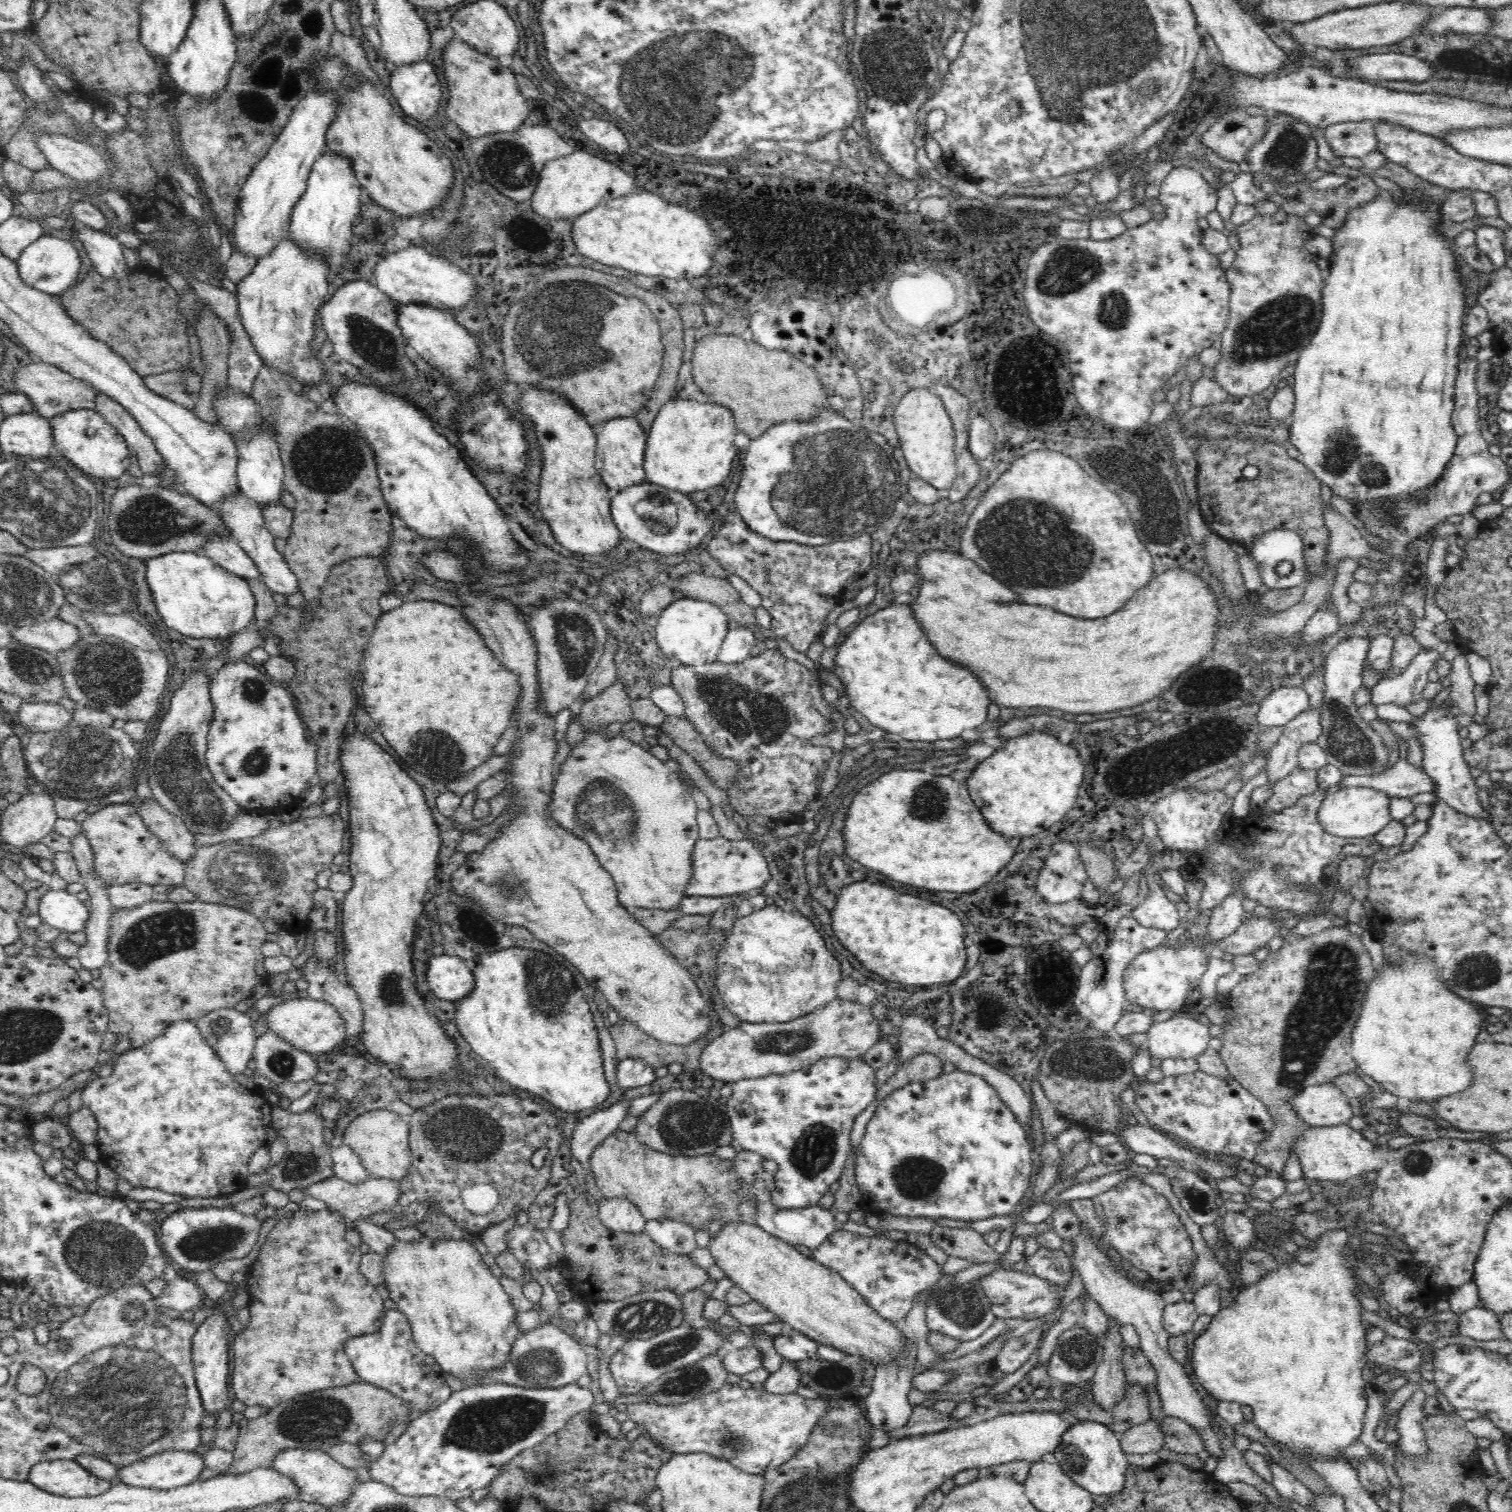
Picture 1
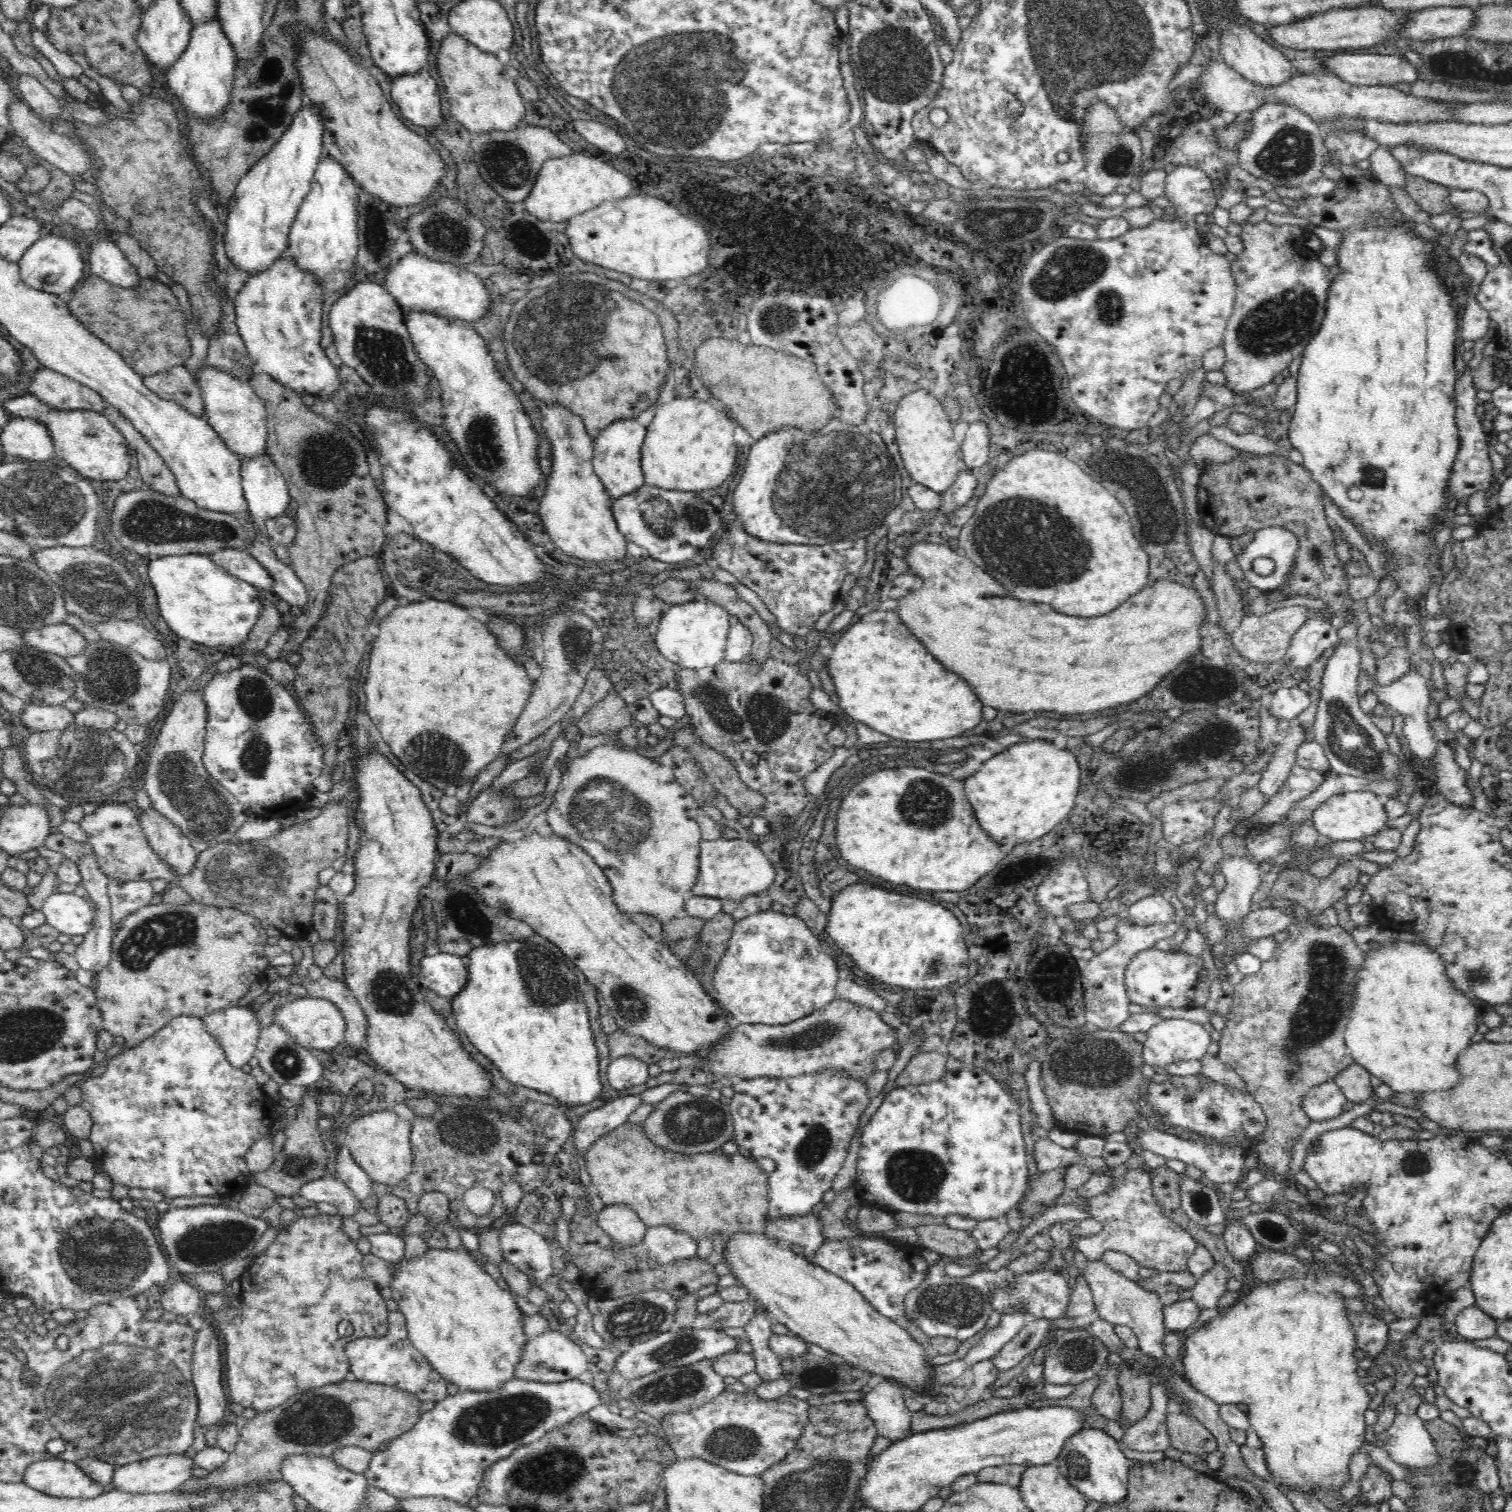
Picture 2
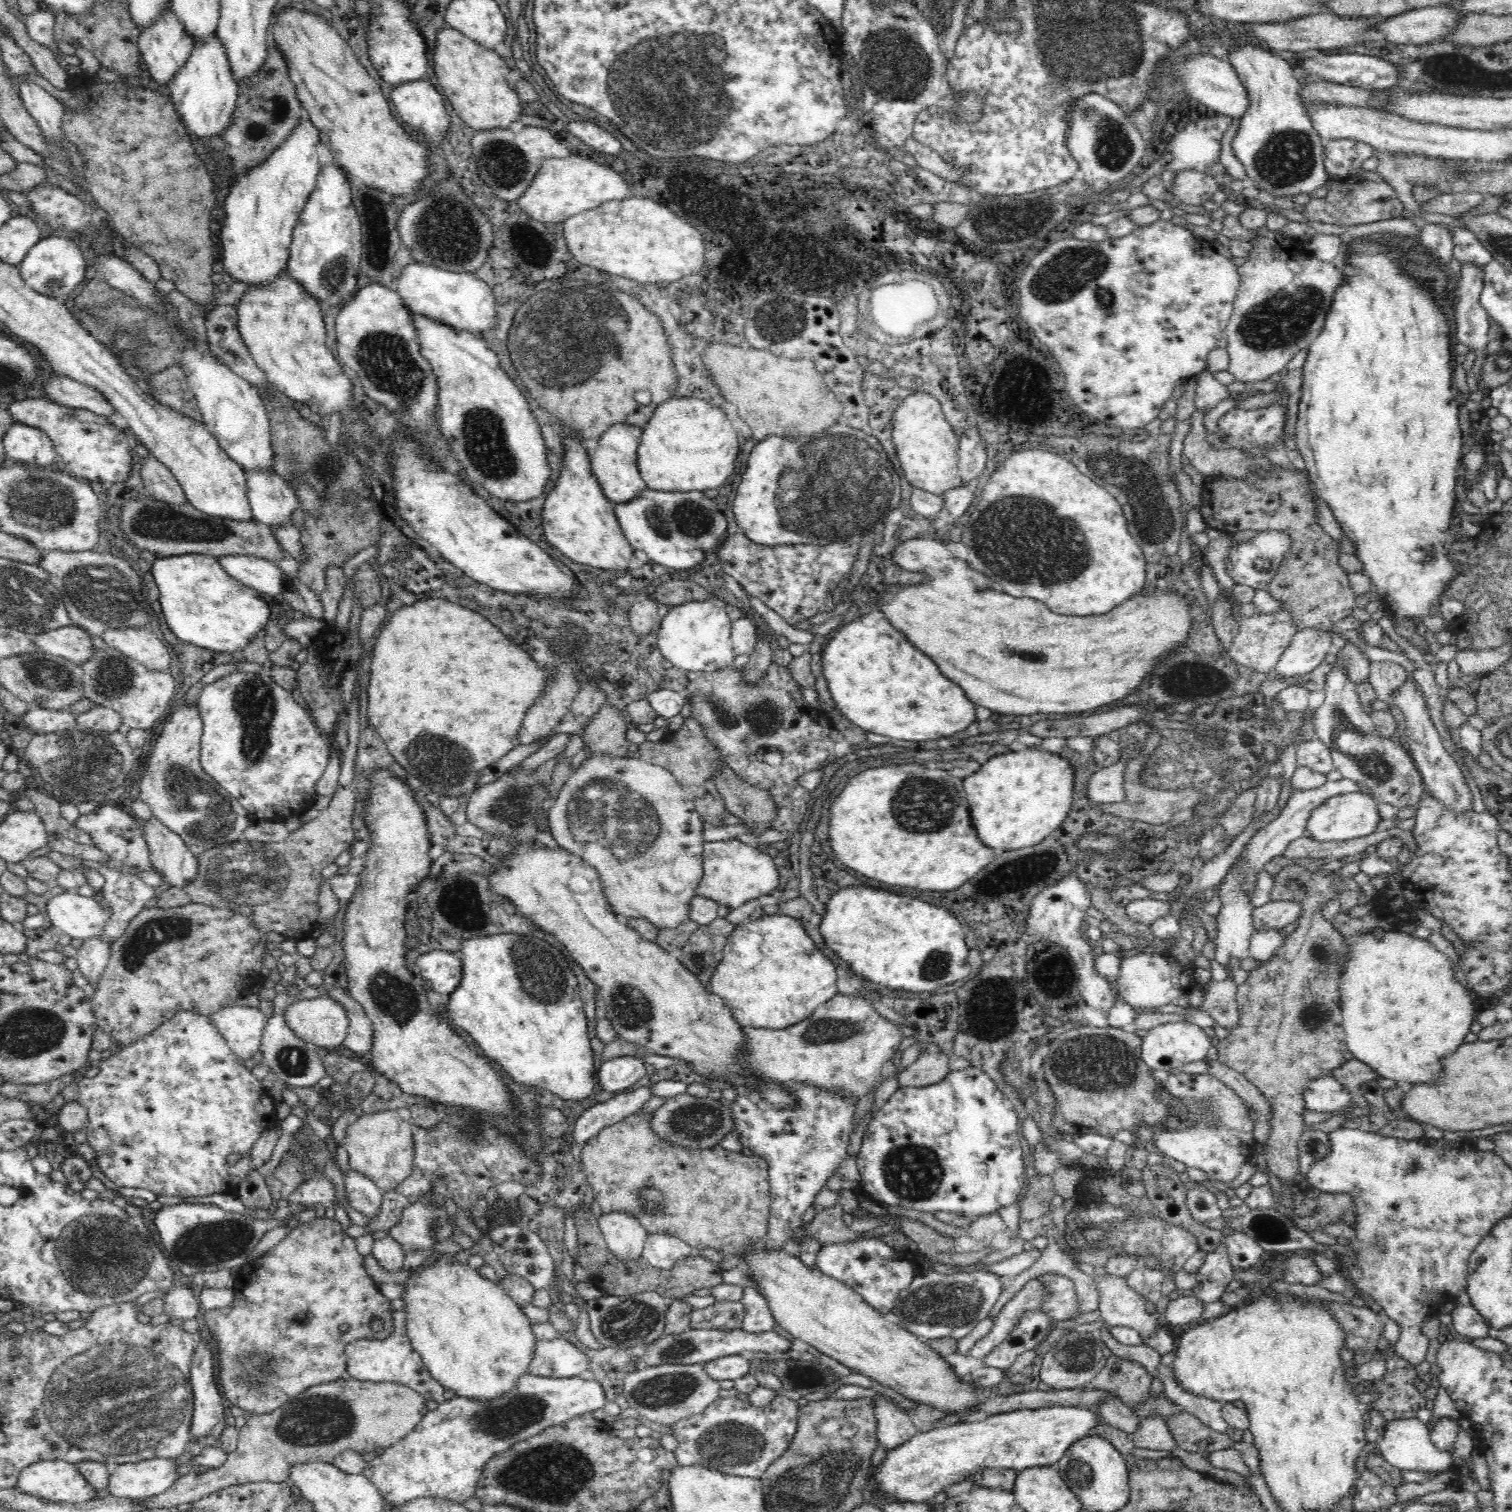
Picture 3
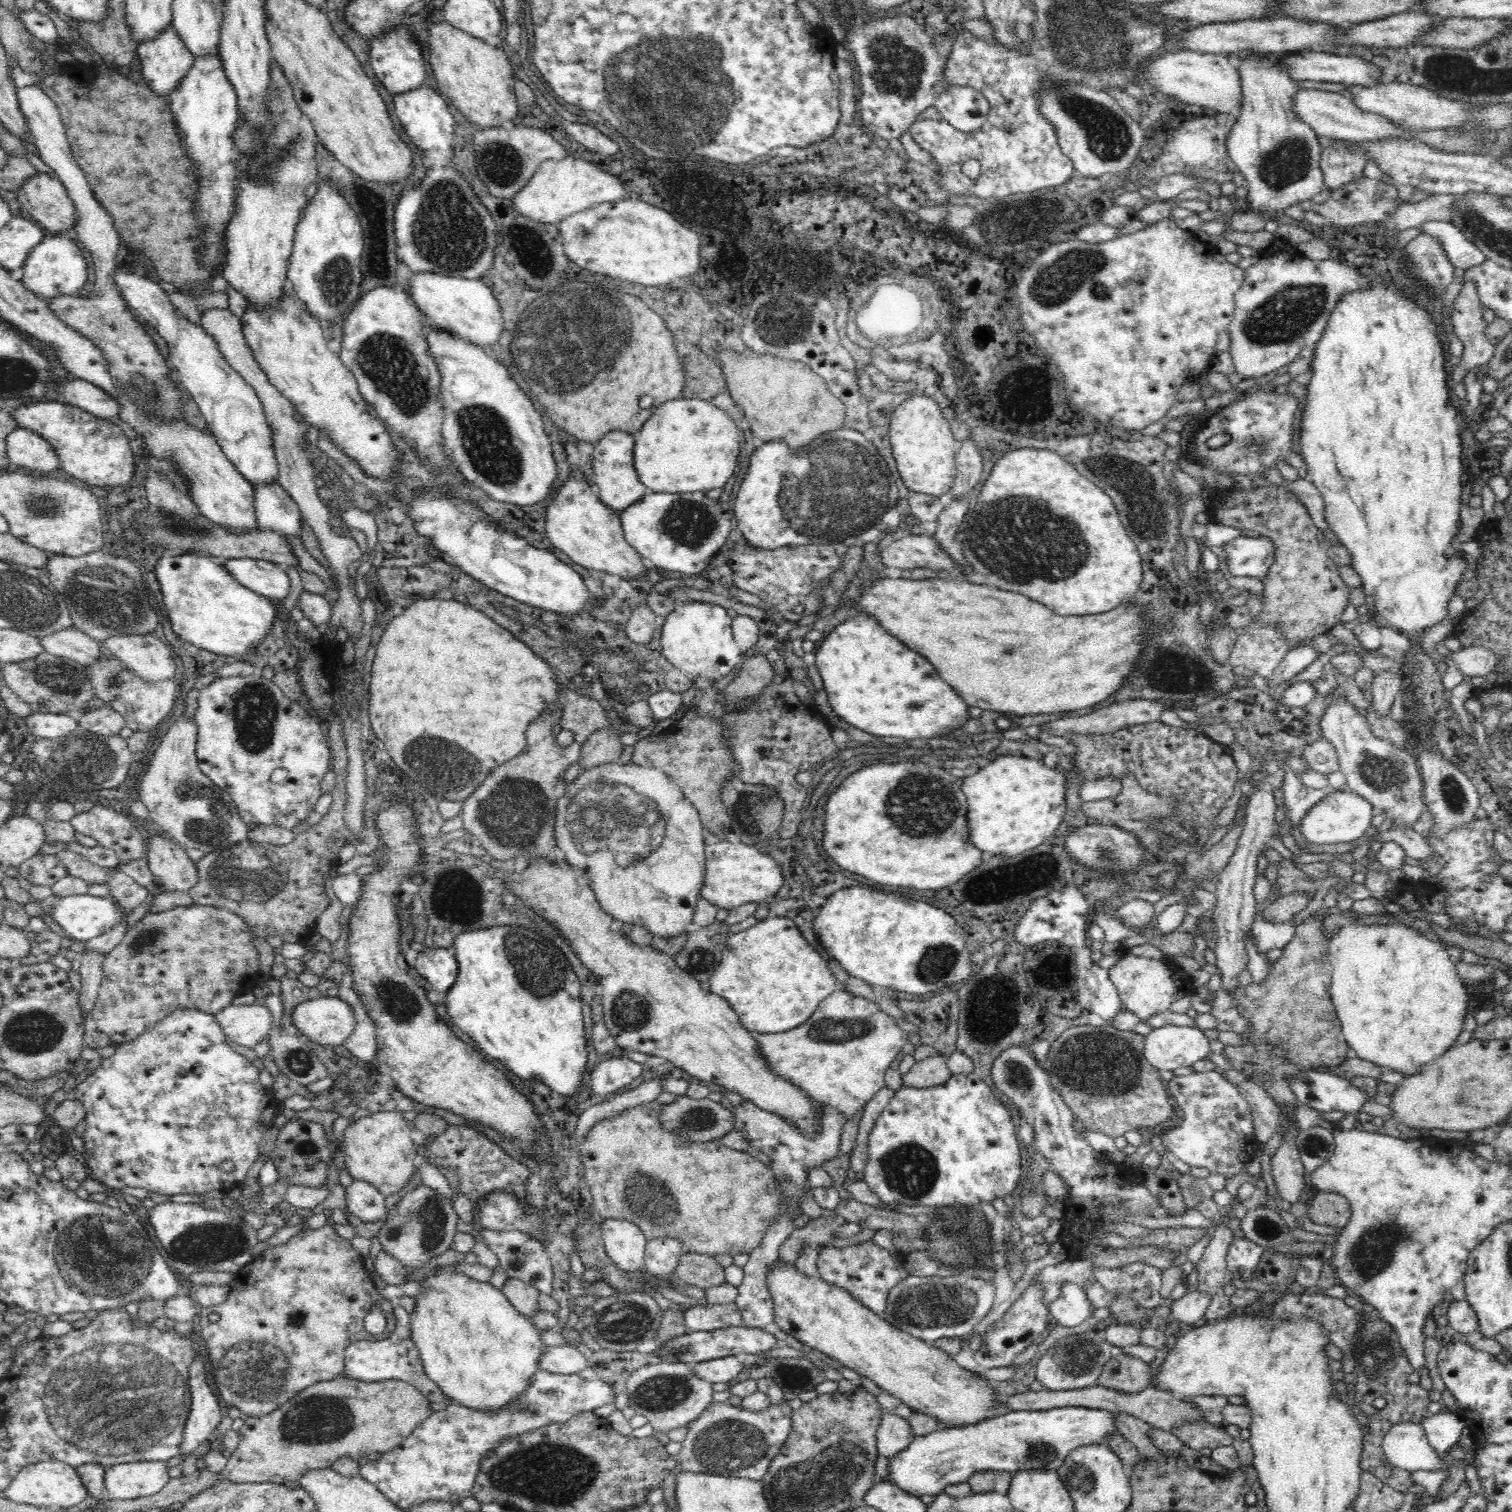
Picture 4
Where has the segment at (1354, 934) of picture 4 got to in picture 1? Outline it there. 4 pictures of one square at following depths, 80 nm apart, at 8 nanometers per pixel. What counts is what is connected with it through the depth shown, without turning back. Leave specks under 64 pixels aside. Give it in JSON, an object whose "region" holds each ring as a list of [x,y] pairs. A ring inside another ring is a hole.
{"region":[[[1421,956],[1418,959],[1416,957],[1407,964],[1407,960],[1402,960],[1400,964],[1392,964],[1389,960],[1385,960],[1385,968],[1380,968],[1374,982],[1368,986],[1366,990],[1366,998],[1364,998],[1364,1004],[1362,1005],[1362,1012],[1358,1016],[1358,1022],[1356,1026],[1352,1028],[1352,1056],[1356,1061],[1357,1068],[1362,1070],[1368,1076],[1371,1076],[1381,1088],[1382,1091],[1396,1095],[1399,1098],[1406,1098],[1410,1101],[1428,1100],[1428,1103],[1432,1104],[1430,1100],[1440,1100],[1440,1096],[1450,1096],[1450,1094],[1456,1094],[1460,1090],[1466,1090],[1472,1086],[1472,1079],[1474,1078],[1472,1069],[1467,1063],[1468,1053],[1472,1050],[1474,1043],[1477,1042],[1476,1037],[1481,1034],[1482,1018],[1480,1018],[1480,1012],[1474,1004],[1466,1001],[1464,998],[1459,998],[1454,992],[1451,992],[1440,979],[1439,972],[1435,968],[1435,963],[1430,958]]]}

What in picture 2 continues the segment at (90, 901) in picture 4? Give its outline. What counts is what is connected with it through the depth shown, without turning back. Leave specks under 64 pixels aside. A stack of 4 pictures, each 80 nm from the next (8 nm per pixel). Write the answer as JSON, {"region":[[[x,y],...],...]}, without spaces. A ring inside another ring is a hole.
{"region":[[[55,890],[43,903],[46,923],[62,934],[84,936],[94,924],[94,905],[86,897]]]}

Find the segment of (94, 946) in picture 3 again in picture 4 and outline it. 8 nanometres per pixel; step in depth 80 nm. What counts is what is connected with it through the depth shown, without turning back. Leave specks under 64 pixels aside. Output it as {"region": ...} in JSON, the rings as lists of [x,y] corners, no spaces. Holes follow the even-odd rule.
{"region":[[[91,951],[90,953],[81,952],[80,959],[80,978],[82,979],[82,986],[80,986],[80,998],[78,998],[78,1005],[84,1013],[84,1017],[88,1022],[92,1020],[95,1001],[97,1000],[99,989],[102,983],[103,971],[102,964],[104,964],[104,954]]]}

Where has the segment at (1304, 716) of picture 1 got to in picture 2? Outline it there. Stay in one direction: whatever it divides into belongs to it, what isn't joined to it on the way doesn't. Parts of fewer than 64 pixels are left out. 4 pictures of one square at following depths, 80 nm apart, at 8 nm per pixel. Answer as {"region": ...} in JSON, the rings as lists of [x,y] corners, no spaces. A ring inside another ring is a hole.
{"region":[[[1292,722],[1286,731],[1284,742],[1276,745],[1273,758],[1262,772],[1256,786],[1262,792],[1265,802],[1270,802],[1274,794],[1280,792],[1286,779],[1290,776],[1292,767],[1296,766],[1296,752],[1304,739],[1304,727],[1299,722]]]}

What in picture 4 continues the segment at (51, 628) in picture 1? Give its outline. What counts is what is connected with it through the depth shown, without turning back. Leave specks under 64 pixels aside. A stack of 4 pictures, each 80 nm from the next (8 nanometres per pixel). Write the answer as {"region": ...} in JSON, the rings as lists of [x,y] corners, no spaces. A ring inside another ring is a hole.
{"region":[[[68,628],[40,639],[46,653],[92,666],[101,658],[100,644],[91,636],[74,628]]]}

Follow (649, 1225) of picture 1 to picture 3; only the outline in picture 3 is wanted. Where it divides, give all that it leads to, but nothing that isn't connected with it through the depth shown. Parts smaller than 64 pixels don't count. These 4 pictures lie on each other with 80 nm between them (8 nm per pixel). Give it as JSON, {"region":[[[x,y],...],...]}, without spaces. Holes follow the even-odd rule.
{"region":[[[657,1233],[647,1237],[641,1256],[654,1268],[670,1270],[678,1260],[694,1253],[684,1240],[667,1233]]]}

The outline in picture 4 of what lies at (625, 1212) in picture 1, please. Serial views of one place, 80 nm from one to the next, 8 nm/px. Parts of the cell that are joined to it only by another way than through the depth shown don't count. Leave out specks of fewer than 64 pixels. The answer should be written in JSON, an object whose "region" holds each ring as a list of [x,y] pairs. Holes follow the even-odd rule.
{"region":[[[602,1219],[603,1245],[612,1262],[624,1272],[638,1272],[645,1266],[646,1237],[639,1226],[627,1220]]]}

